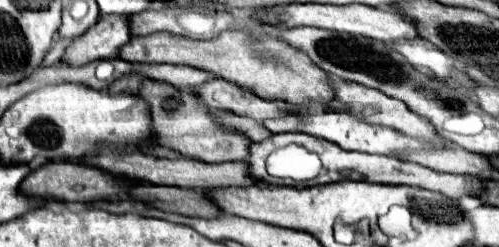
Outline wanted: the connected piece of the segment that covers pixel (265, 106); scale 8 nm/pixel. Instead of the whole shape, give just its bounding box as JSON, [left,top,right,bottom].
[193,78,293,122]

